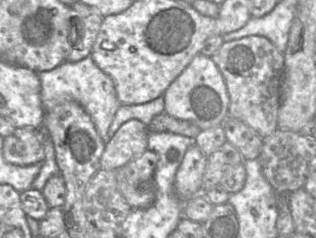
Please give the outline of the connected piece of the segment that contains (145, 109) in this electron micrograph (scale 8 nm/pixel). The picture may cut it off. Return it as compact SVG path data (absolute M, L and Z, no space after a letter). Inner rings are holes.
M159 96L156 99L143 104L121 104L109 127L107 137L112 137L121 125L130 119L140 120L149 127L152 119L156 115L164 112L164 107L163 96Z

